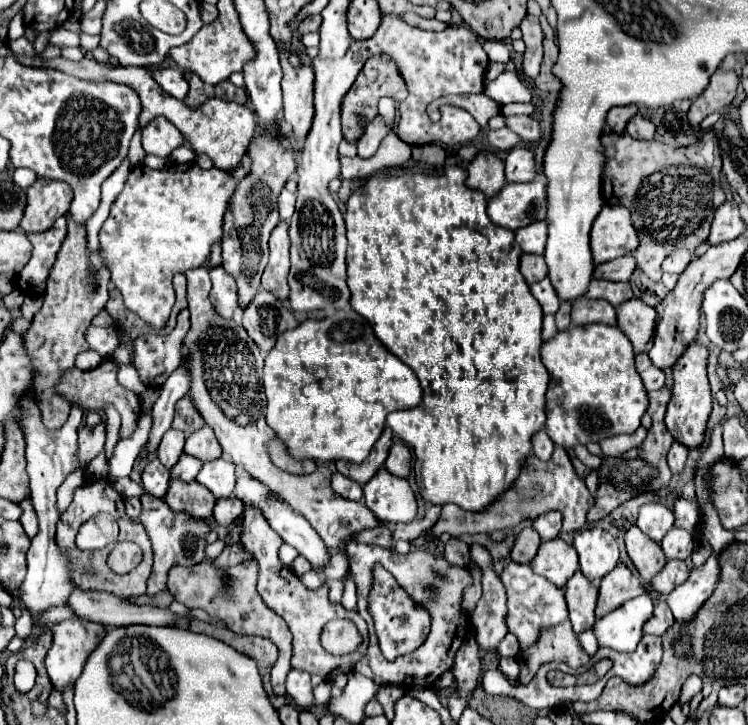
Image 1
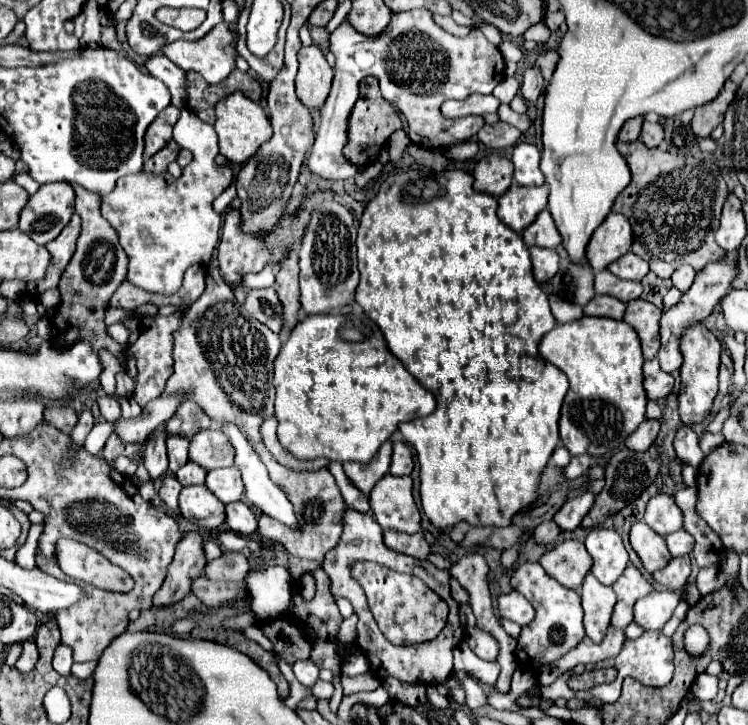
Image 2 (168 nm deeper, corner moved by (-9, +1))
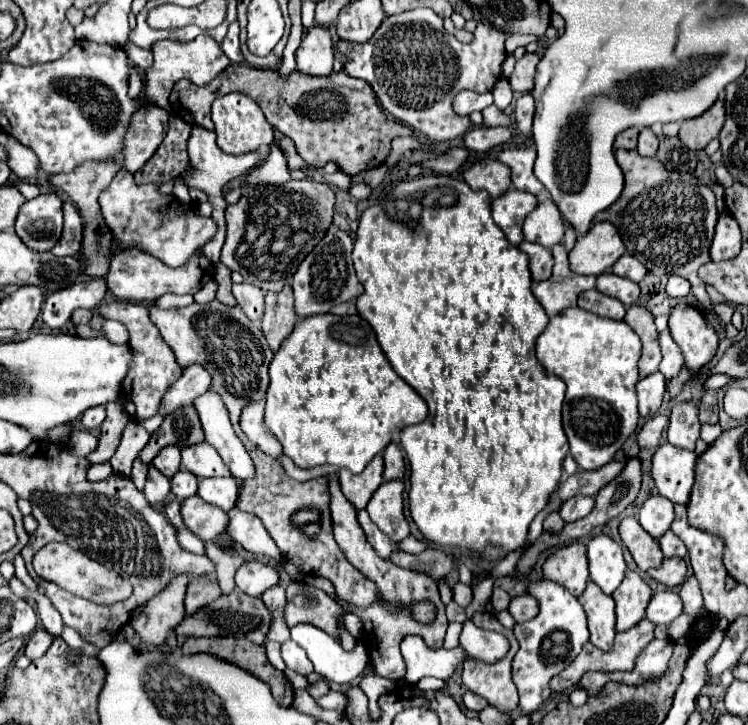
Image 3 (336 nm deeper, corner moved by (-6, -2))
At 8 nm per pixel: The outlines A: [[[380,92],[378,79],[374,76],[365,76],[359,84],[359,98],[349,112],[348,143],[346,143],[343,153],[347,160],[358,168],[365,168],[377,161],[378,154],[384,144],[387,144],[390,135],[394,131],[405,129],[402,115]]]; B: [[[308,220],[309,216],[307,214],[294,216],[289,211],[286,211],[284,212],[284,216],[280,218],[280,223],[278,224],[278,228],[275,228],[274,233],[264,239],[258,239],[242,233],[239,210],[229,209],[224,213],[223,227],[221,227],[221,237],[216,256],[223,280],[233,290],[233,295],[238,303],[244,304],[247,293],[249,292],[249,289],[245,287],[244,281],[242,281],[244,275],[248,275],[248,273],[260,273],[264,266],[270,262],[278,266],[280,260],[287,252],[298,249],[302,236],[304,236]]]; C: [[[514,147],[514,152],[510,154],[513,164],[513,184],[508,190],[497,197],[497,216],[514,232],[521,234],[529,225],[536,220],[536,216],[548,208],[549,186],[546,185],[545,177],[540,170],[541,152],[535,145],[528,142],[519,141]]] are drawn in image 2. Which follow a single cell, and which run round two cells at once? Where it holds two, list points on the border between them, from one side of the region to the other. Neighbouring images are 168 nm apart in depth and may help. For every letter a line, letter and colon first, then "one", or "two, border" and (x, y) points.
A: one
B: one
C: two, border (514, 181), (522, 185), (538, 185), (544, 182)

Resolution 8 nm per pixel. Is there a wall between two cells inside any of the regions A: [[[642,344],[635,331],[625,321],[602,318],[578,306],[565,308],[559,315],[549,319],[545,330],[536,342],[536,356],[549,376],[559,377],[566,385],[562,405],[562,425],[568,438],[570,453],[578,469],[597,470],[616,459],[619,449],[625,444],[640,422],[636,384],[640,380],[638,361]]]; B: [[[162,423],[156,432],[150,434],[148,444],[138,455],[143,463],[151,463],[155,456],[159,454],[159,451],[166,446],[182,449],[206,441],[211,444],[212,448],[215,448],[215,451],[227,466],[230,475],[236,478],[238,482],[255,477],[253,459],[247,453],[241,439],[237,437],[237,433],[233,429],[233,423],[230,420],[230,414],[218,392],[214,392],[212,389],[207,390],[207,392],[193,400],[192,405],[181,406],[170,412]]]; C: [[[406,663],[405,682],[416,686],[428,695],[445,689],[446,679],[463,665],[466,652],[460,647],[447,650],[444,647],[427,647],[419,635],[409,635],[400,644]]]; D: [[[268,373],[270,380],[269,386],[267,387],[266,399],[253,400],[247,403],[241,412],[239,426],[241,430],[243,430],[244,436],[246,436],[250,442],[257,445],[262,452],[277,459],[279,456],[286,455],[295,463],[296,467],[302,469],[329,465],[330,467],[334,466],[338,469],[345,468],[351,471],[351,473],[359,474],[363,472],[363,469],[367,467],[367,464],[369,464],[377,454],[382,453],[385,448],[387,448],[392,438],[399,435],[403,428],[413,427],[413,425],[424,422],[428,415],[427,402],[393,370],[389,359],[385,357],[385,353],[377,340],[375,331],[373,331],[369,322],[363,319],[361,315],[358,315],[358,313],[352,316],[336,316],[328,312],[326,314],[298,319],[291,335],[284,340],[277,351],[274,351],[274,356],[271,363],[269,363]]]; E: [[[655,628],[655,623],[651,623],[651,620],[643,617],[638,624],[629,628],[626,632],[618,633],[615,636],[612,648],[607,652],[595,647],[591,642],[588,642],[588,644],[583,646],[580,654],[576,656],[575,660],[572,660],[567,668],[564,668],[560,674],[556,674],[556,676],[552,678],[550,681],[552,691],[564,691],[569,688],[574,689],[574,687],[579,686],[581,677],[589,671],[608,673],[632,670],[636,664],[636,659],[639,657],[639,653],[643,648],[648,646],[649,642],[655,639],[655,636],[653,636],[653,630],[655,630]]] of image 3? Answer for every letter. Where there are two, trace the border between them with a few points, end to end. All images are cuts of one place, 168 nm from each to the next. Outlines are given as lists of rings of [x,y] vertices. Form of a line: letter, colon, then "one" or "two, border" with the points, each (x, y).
A: one
B: two, border (192, 404), (199, 418), (205, 440)
C: two, border (445, 681), (434, 676), (423, 676), (415, 685)
D: two, border (265, 400), (264, 424), (280, 444), (283, 454)
E: one

